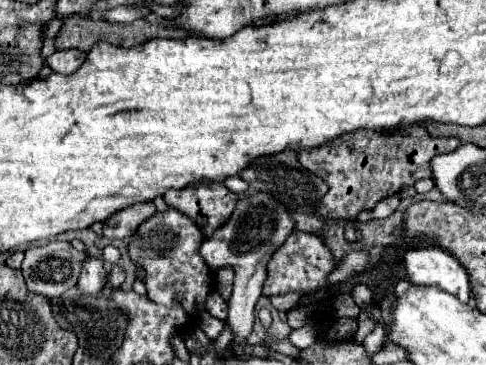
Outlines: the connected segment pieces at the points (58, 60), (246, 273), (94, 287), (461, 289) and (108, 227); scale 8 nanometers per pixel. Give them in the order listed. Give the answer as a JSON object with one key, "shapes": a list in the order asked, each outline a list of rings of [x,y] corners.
{"shapes":[[[[72,48],[72,50],[56,50],[52,56],[46,58],[46,64],[58,74],[72,74],[84,64],[86,54]]],[[[256,192],[256,194],[244,194],[244,198],[238,198],[236,208],[232,216],[228,218],[228,222],[220,226],[210,238],[204,240],[200,248],[202,258],[216,260],[214,268],[232,266],[236,272],[232,296],[228,302],[228,308],[230,308],[228,324],[236,340],[246,340],[250,336],[252,324],[254,324],[254,306],[258,298],[262,296],[262,286],[268,276],[268,262],[272,254],[276,252],[276,248],[282,246],[288,234],[292,232],[294,232],[294,220],[284,208],[284,204],[280,204],[278,200],[274,200],[272,196],[264,192]]],[[[86,256],[84,260],[84,266],[82,266],[82,274],[78,278],[78,288],[84,292],[84,294],[100,294],[100,290],[104,288],[106,284],[106,270],[104,270],[104,260],[102,258],[96,258],[96,256]]],[[[422,246],[404,254],[404,268],[412,284],[438,286],[454,294],[460,302],[470,298],[470,282],[460,262],[438,246]]],[[[140,202],[136,206],[128,206],[112,214],[112,218],[104,222],[102,232],[108,238],[120,238],[120,240],[130,238],[132,232],[138,228],[138,224],[150,218],[154,212],[156,212],[156,206],[152,202]]]]}

